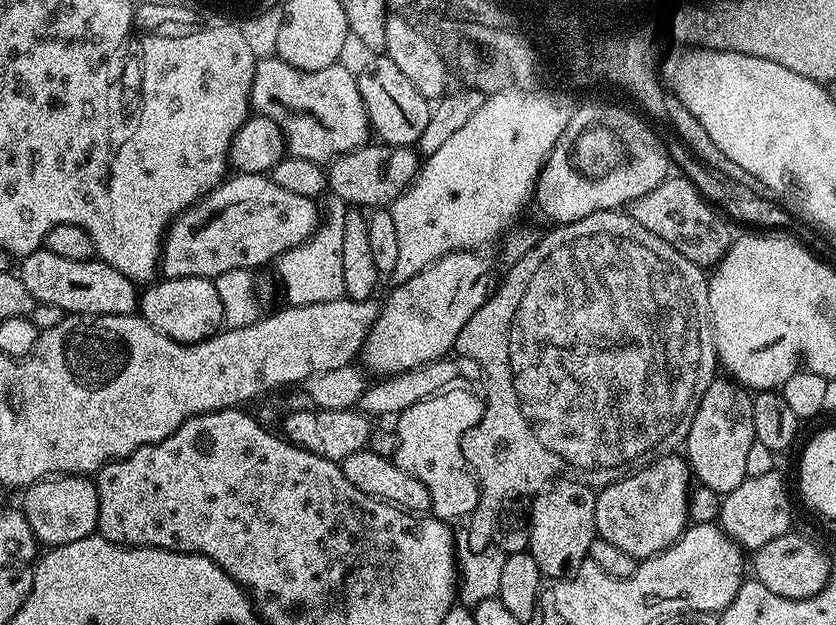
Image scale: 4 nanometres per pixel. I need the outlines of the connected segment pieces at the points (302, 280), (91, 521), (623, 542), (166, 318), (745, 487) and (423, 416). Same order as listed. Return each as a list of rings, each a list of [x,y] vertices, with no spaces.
[[[332,202],[323,213],[320,227],[306,242],[286,250],[275,261],[274,269],[280,275],[280,284],[284,287],[284,296],[289,305],[330,302],[344,296],[342,282],[342,234],[344,233],[343,203]]]
[[[53,476],[30,484],[23,489],[24,504],[22,511],[26,522],[30,522],[30,530],[34,530],[37,541],[48,548],[66,546],[70,542],[78,542],[78,538],[86,538],[97,531],[98,522],[98,490],[95,479],[88,476]]]
[[[669,454],[653,459],[632,475],[624,476],[621,480],[616,480],[599,489],[596,497],[596,530],[599,539],[614,542],[614,546],[619,546],[622,550],[626,550],[626,554],[637,558],[656,556],[660,552],[665,552],[690,523],[688,519],[690,483],[688,484],[688,480],[690,481],[690,469],[687,459],[680,454]]]
[[[187,276],[173,280],[160,278],[149,283],[139,293],[138,312],[147,324],[154,326],[154,330],[183,345],[208,340],[221,331],[224,324],[224,311],[218,290],[215,283],[206,276]]]
[[[775,471],[761,474],[758,478],[750,476],[742,482],[742,486],[738,486],[738,490],[727,493],[721,499],[718,523],[741,549],[755,550],[766,546],[766,542],[785,535],[791,529],[788,527],[792,524],[792,500],[780,475],[779,471]]]
[[[450,390],[450,394],[438,394],[422,402],[414,402],[410,410],[401,412],[394,420],[396,433],[395,462],[413,478],[418,478],[430,494],[431,515],[442,521],[467,521],[478,506],[480,485],[468,467],[462,454],[462,438],[470,431],[484,413],[485,401],[476,392]]]

